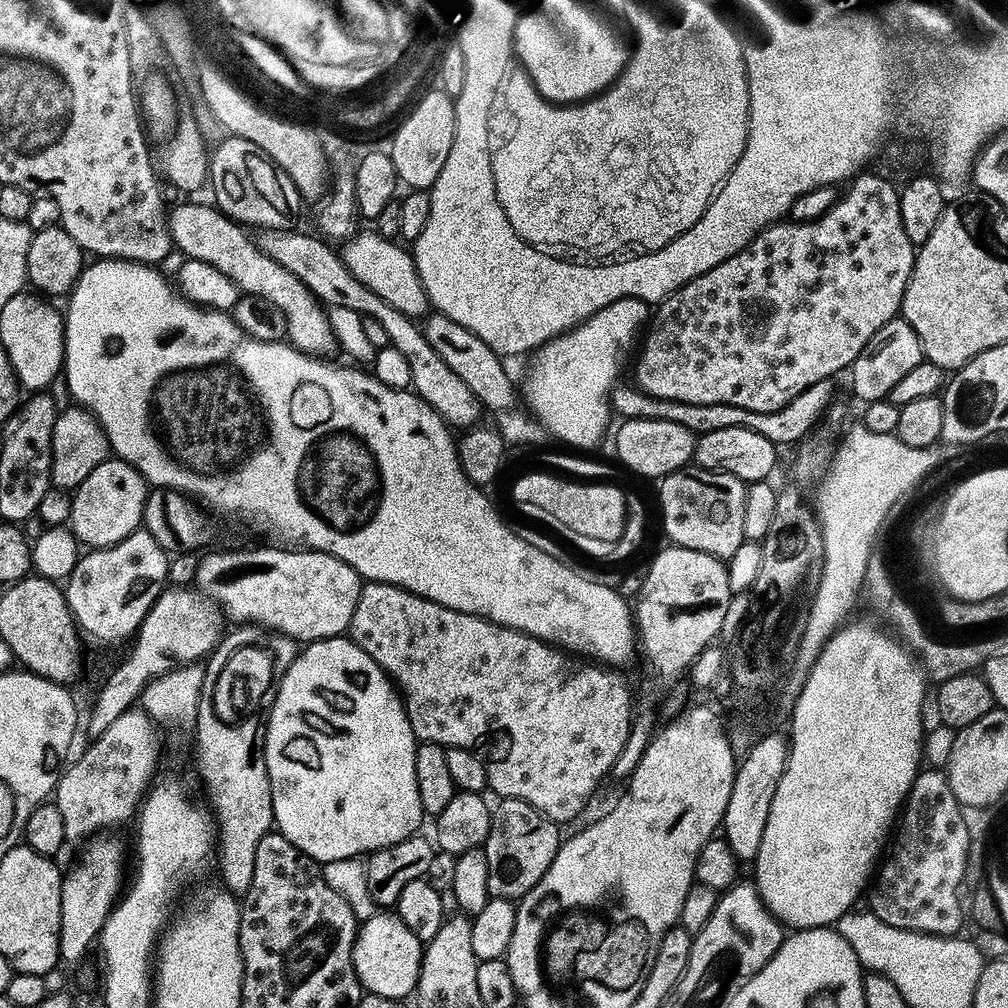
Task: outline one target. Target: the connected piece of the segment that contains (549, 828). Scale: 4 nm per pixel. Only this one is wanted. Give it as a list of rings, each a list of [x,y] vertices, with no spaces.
[[[504,798],[499,803],[492,808],[490,834],[482,845],[482,851],[486,854],[486,886],[489,897],[497,896],[503,900],[519,902],[526,893],[534,890],[534,886],[538,886],[538,882],[542,882],[542,874],[550,870],[550,862],[554,862],[562,843],[562,828],[555,820],[543,816],[541,812],[534,810],[534,806],[521,800]]]

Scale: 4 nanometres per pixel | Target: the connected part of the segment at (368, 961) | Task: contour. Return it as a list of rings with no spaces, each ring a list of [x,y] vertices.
[[[377,911],[359,925],[352,951],[352,965],[365,993],[398,1001],[403,1001],[404,996],[411,997],[420,981],[423,957],[422,942],[414,930],[410,930],[410,926],[406,926],[406,922],[391,911]]]

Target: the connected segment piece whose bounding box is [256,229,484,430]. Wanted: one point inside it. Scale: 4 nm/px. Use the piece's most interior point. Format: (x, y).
(310, 258)

